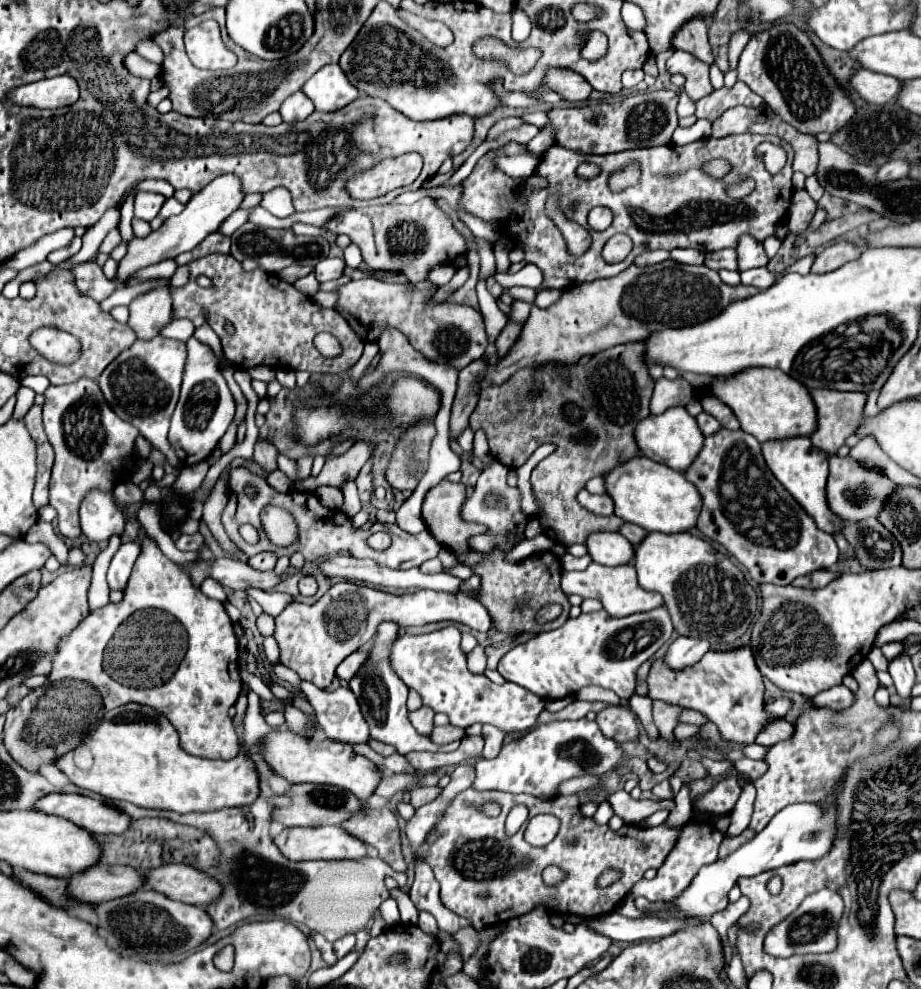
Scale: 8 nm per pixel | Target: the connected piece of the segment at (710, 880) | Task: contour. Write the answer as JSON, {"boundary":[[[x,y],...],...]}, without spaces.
{"boundary":[[[834,797],[828,799],[828,805],[796,803],[796,805],[784,807],[780,813],[774,815],[774,819],[760,833],[756,833],[750,841],[740,845],[728,857],[718,859],[710,865],[704,865],[698,871],[698,875],[692,879],[690,887],[672,901],[670,909],[646,913],[646,911],[640,911],[634,905],[634,897],[628,895],[618,907],[618,913],[628,919],[642,919],[648,915],[654,915],[658,919],[680,919],[680,917],[682,919],[710,919],[714,913],[726,909],[728,891],[738,883],[740,877],[752,877],[762,871],[778,869],[782,865],[790,865],[790,863],[804,861],[804,859],[806,861],[820,859],[830,849],[830,843],[834,839],[834,819],[836,819]]]}

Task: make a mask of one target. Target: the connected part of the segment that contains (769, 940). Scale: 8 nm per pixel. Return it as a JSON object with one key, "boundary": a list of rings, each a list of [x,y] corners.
{"boundary":[[[822,889],[802,901],[798,911],[794,911],[786,921],[768,931],[764,943],[766,953],[774,957],[790,957],[790,955],[806,955],[806,953],[826,953],[834,949],[836,943],[836,923],[842,917],[842,897],[836,891]]]}

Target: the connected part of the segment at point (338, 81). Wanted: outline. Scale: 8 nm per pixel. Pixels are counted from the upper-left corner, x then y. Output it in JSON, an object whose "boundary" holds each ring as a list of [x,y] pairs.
{"boundary":[[[324,65],[302,87],[318,111],[336,111],[358,97],[358,89],[338,65]]]}

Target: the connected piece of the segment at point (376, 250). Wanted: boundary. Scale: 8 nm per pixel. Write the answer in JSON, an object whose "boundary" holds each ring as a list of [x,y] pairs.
{"boundary":[[[422,199],[414,205],[386,205],[386,207],[368,207],[368,209],[348,209],[330,217],[324,225],[324,231],[334,235],[348,235],[362,251],[362,257],[370,269],[388,269],[398,271],[408,277],[410,283],[426,279],[428,271],[436,263],[454,261],[458,255],[464,255],[466,241],[452,225],[452,219],[436,205],[434,199]]]}

